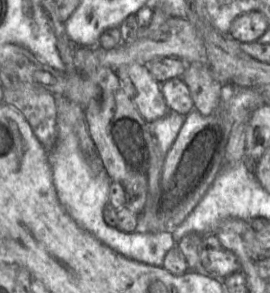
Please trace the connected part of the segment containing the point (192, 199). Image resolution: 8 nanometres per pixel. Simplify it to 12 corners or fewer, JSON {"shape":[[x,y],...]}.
{"shape":[[236,86],[193,109],[168,153],[138,232],[173,232],[207,190],[229,135]]}

